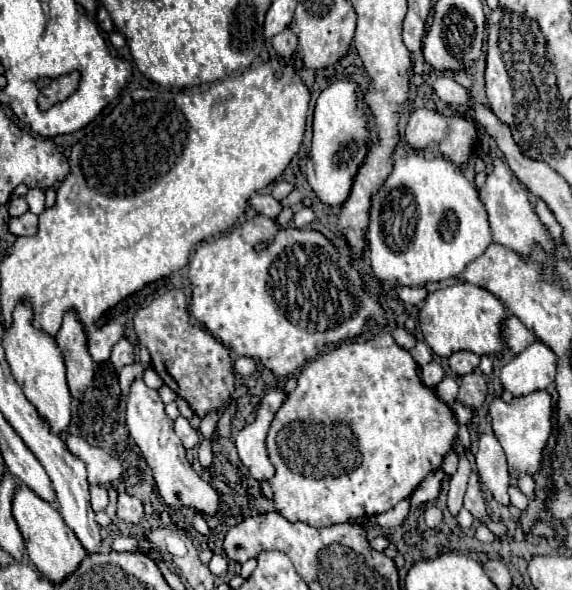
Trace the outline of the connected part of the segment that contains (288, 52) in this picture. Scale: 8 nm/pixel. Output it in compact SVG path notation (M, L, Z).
M284 29L282 33L278 33L272 39L272 47L276 49L276 53L282 59L290 59L296 53L296 49L298 49L298 37L290 29Z

